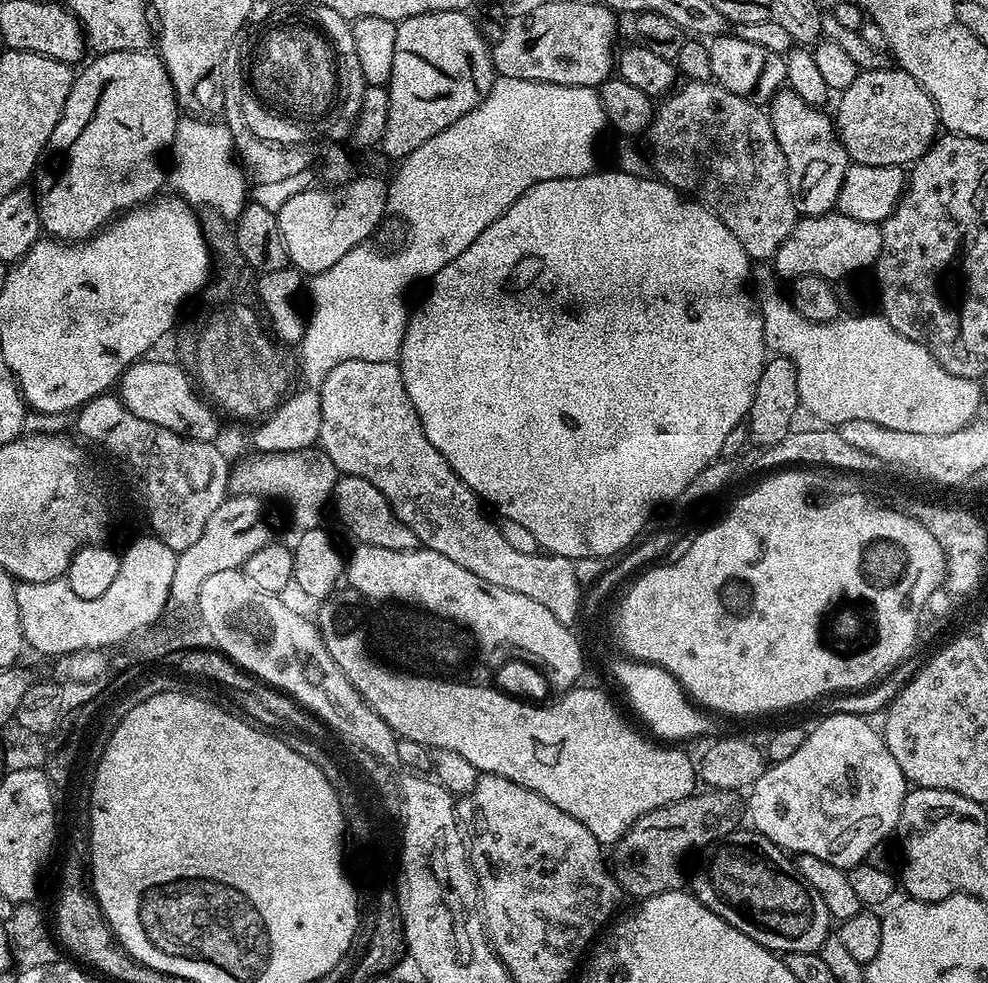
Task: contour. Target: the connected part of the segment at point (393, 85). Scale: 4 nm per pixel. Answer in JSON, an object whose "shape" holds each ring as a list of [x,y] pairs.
{"shape":[[[464,10],[455,12],[431,12],[418,14],[396,25],[398,38],[394,42],[394,70],[386,85],[390,98],[390,114],[382,141],[382,149],[396,162],[409,156],[422,142],[434,138],[446,126],[458,122],[462,114],[474,110],[492,88],[494,69],[492,67],[492,49],[482,28],[468,17]]]}

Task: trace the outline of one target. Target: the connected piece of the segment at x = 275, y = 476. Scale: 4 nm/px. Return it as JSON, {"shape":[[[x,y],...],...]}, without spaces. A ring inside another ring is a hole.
{"shape":[[[304,448],[301,452],[256,452],[231,469],[228,486],[241,496],[273,496],[292,507],[292,520],[297,529],[314,528],[321,523],[324,507],[333,499],[332,491],[338,479],[336,467],[322,450]]]}

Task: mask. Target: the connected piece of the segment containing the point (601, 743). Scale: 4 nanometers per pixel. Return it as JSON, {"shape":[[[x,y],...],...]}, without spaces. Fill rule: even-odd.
{"shape":[[[328,632],[325,644],[334,659],[339,661],[341,670],[359,690],[362,698],[389,724],[399,739],[413,740],[429,750],[456,751],[462,758],[472,763],[480,774],[501,775],[502,778],[521,784],[522,787],[530,789],[534,794],[541,795],[547,802],[553,803],[558,809],[565,811],[571,818],[576,818],[578,822],[586,826],[587,830],[590,830],[591,834],[594,834],[594,838],[602,846],[615,845],[616,841],[630,830],[630,826],[634,826],[634,822],[638,822],[640,816],[645,816],[662,806],[685,800],[686,797],[693,795],[695,788],[692,787],[698,784],[697,765],[680,749],[683,747],[657,742],[645,735],[644,732],[645,737],[638,729],[631,728],[624,721],[623,714],[616,709],[615,702],[600,688],[576,688],[573,692],[566,693],[561,700],[560,698],[553,699],[549,708],[536,708],[530,702],[524,701],[523,704],[515,695],[509,700],[504,700],[504,696],[496,696],[496,692],[480,692],[480,688],[452,688],[452,684],[428,684],[428,680],[404,680],[404,676],[388,676],[388,672],[376,668],[376,664],[368,664],[368,660],[364,660],[364,652],[360,652],[360,644],[356,644],[356,640],[340,640],[340,636],[332,636],[332,632]]]}

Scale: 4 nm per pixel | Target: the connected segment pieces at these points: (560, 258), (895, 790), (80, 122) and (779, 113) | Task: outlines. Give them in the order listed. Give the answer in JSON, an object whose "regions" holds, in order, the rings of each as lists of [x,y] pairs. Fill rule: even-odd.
{"regions":[[[[593,170],[578,178],[558,178],[538,182],[530,190],[526,190],[526,194],[519,196],[494,223],[486,226],[486,230],[482,230],[482,234],[478,234],[478,238],[474,238],[474,242],[470,242],[470,246],[466,246],[466,250],[462,250],[458,258],[454,258],[454,262],[438,270],[438,274],[430,281],[432,289],[425,294],[420,309],[417,312],[413,311],[408,317],[408,325],[404,328],[398,357],[406,394],[422,422],[422,430],[426,438],[430,440],[430,446],[434,446],[434,450],[438,450],[438,454],[442,454],[442,458],[450,462],[454,474],[458,474],[458,478],[462,478],[462,482],[466,482],[466,486],[470,486],[470,490],[476,493],[485,505],[493,504],[506,519],[513,520],[520,528],[525,528],[544,547],[541,549],[545,553],[564,556],[573,562],[592,560],[595,556],[619,557],[641,535],[639,532],[643,530],[644,523],[651,518],[652,511],[667,500],[675,501],[679,498],[686,490],[686,486],[690,486],[690,482],[694,482],[694,478],[698,478],[698,474],[720,456],[722,442],[726,442],[730,430],[741,427],[745,423],[766,359],[762,318],[753,293],[750,291],[750,261],[742,242],[738,242],[738,238],[734,238],[734,234],[726,230],[726,226],[709,208],[677,192],[663,180],[652,176],[626,174],[619,170],[600,171]]],[[[834,713],[825,715],[825,720],[820,720],[816,724],[813,732],[809,731],[804,737],[802,746],[798,746],[795,754],[790,754],[790,758],[786,758],[786,762],[778,762],[771,766],[765,767],[756,783],[752,785],[746,796],[746,816],[752,819],[751,827],[755,831],[760,832],[766,838],[770,838],[770,842],[774,842],[778,847],[784,849],[789,854],[814,854],[814,858],[822,858],[822,862],[830,862],[834,866],[842,869],[850,869],[856,864],[863,864],[871,857],[872,849],[881,847],[885,843],[884,839],[888,835],[897,831],[900,823],[900,811],[902,810],[902,802],[904,801],[904,793],[909,791],[910,785],[904,778],[904,772],[898,766],[898,762],[894,762],[894,754],[890,754],[890,750],[886,746],[883,735],[879,731],[876,732],[867,724],[869,722],[863,716],[852,716],[850,713]]],[[[155,51],[101,52],[92,59],[96,60],[90,61],[91,59],[89,59],[79,69],[78,75],[73,79],[70,98],[66,98],[66,106],[62,110],[62,118],[58,118],[58,126],[54,126],[54,134],[50,134],[48,147],[45,148],[42,157],[42,163],[34,176],[36,208],[40,211],[41,229],[49,237],[61,242],[83,242],[89,236],[95,236],[105,224],[111,224],[117,216],[127,212],[130,208],[136,208],[139,204],[147,204],[149,200],[153,199],[163,189],[160,187],[166,184],[166,172],[165,169],[164,172],[160,169],[160,155],[163,152],[165,155],[171,149],[172,139],[176,133],[176,121],[181,119],[182,116],[181,109],[176,103],[176,91],[170,82],[166,66],[160,61],[159,55]]],[[[781,90],[772,97],[767,114],[786,158],[790,194],[797,213],[801,217],[825,216],[836,207],[838,190],[842,190],[842,178],[850,163],[833,117],[819,107],[802,102],[802,98],[790,90]]]]}

